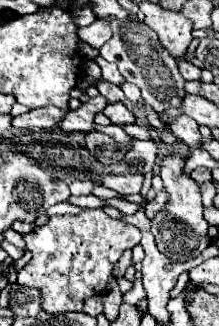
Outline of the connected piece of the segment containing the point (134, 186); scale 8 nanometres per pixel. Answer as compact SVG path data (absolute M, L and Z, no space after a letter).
M109 173L109 175L103 175L97 183L117 191L119 195L131 195L131 193L141 191L143 175L113 175L113 173Z

